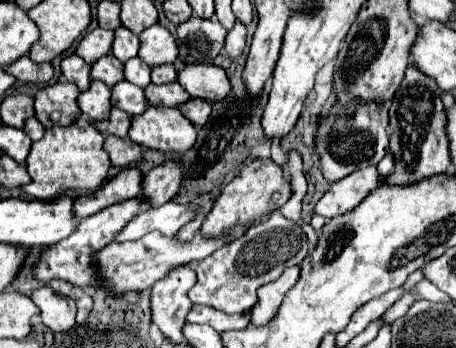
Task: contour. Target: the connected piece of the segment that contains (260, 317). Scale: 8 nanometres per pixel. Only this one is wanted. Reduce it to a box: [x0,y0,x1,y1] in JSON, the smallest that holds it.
[251,265,299,325]

